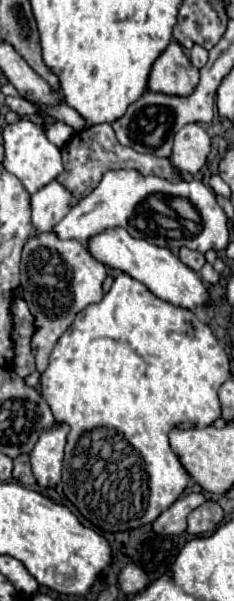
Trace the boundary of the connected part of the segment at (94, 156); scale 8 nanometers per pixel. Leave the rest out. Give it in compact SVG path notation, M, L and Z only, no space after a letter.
M95 124L81 132L75 132L71 136L71 140L61 148L61 154L63 154L65 170L57 180L73 194L71 204L77 204L81 198L85 198L89 192L93 192L93 188L97 188L97 184L101 182L101 176L107 170L135 168L141 174L155 174L155 176L161 176L161 178L167 178L173 182L181 180L181 176L173 170L173 166L167 158L157 158L155 154L139 154L133 148L119 144L111 124Z

